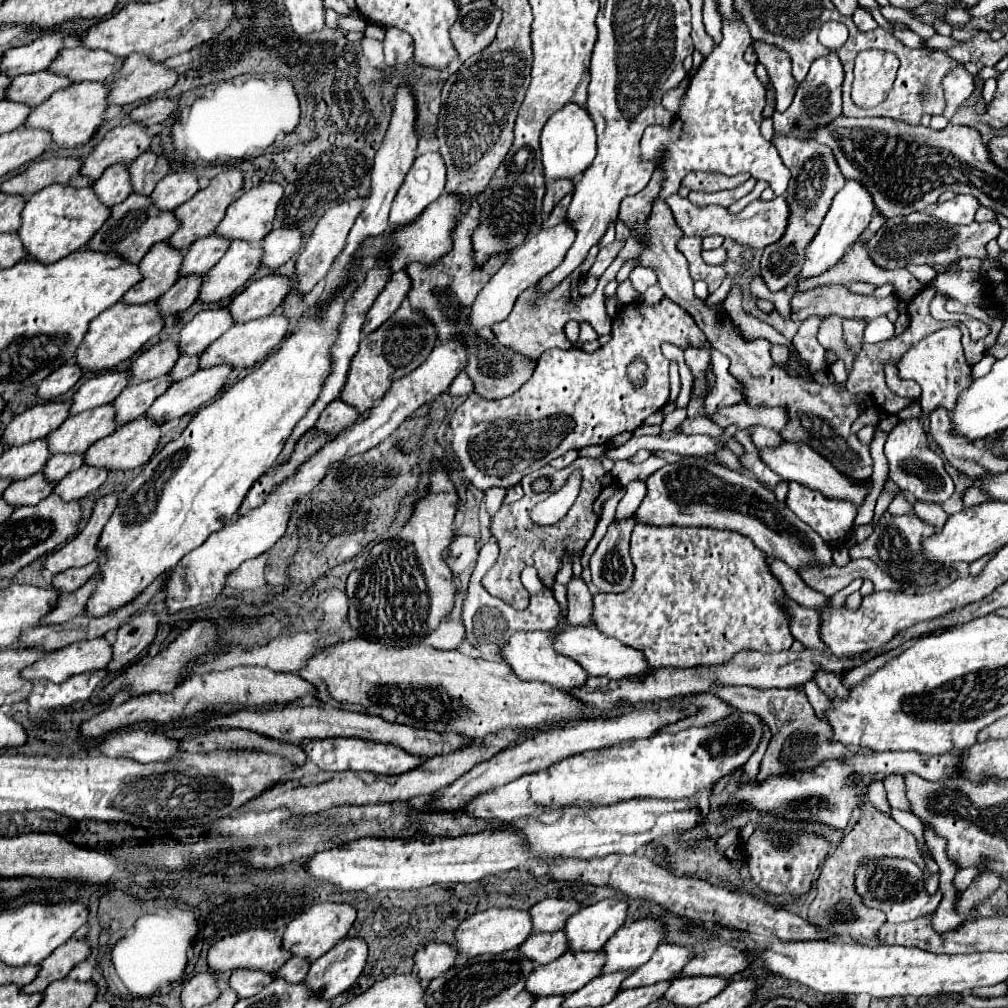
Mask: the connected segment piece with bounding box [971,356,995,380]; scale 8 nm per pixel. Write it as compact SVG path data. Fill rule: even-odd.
M987 356L987 358L983 358L981 362L977 362L975 366L971 366L971 380L977 380L977 378L985 376L985 374L991 370L993 364L995 364L995 360Z

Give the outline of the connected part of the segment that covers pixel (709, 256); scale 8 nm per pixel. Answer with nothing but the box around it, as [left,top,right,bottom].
[703,246,727,264]

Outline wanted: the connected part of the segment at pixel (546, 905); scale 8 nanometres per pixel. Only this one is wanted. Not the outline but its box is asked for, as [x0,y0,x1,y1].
[529,898,583,932]

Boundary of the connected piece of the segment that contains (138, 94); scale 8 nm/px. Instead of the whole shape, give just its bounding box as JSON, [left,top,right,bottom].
[107,54,179,104]

